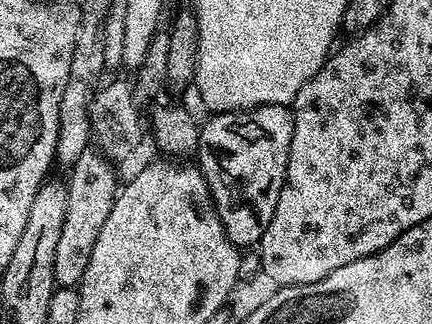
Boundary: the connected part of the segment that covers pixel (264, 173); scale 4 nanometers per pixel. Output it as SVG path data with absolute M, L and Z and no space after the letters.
M265 104L259 108L245 108L242 112L220 112L209 118L211 120L201 125L198 134L196 166L210 187L214 208L228 238L239 249L246 250L249 244L257 245L261 241L264 230L268 230L268 222L272 222L276 202L280 202L280 190L288 170L288 150L292 146L294 113L284 104Z

